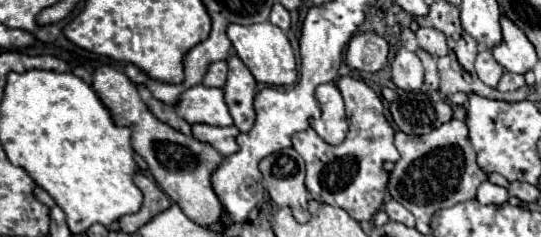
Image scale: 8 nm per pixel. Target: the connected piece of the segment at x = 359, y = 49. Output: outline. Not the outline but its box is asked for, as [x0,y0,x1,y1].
[347,32,389,72]

